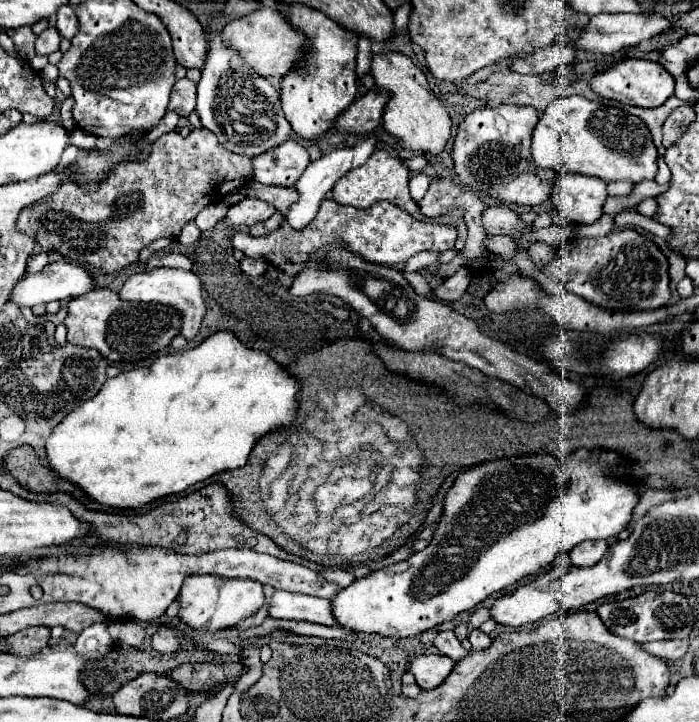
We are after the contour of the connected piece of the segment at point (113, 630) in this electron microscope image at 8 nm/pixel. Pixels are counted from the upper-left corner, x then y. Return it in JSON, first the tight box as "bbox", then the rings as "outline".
{"bbox":[109,619,145,647],"outline":[[[127,619],[125,623],[123,621],[111,621],[109,633],[117,643],[125,643],[125,645],[131,645],[131,647],[141,645],[143,639],[145,639],[145,629],[133,619]]]}

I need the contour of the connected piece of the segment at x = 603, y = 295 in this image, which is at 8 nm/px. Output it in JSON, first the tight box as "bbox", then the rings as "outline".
{"bbox":[543,229,671,313],"outline":[[[613,229],[605,237],[565,241],[557,247],[555,259],[543,269],[543,273],[591,305],[613,313],[655,311],[665,307],[671,299],[669,261],[665,253],[657,243],[635,229]]]}

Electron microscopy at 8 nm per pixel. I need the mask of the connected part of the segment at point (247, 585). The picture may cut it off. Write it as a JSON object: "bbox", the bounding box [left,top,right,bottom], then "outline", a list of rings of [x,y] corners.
{"bbox":[179,575,263,631],"outline":[[[191,575],[183,583],[183,589],[179,593],[179,619],[193,629],[209,629],[219,631],[237,625],[239,621],[255,615],[263,603],[263,587],[259,581],[253,579],[227,579],[219,575]]]}

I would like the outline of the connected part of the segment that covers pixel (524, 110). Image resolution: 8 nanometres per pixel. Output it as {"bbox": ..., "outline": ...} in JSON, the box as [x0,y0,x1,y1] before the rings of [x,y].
{"bbox":[453,105,557,207],"outline":[[[499,105],[495,109],[483,107],[469,113],[459,125],[453,161],[459,181],[475,193],[489,195],[491,199],[507,205],[537,207],[551,197],[557,175],[549,169],[539,169],[531,155],[531,135],[539,121],[533,107]]]}

